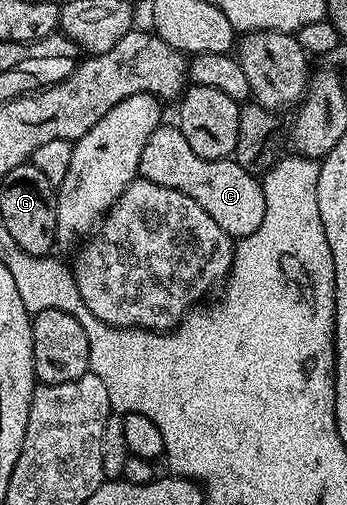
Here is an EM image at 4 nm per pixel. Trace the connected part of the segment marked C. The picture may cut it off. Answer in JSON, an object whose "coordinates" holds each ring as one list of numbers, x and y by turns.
{"coordinates":[[160,125,152,133,150,140,146,140,146,148,142,148,139,177,190,196,190,200,206,208,206,213,214,219,214,224,218,224,218,228,222,228,222,232,226,232,233,240,250,236,250,232,258,232,258,224,262,224,262,215,266,212,264,188,257,175,246,172,246,168,239,166,232,158,219,158,211,162,198,156,198,152,194,152,194,148,186,144,186,136,182,136,182,132,175,125]]}

